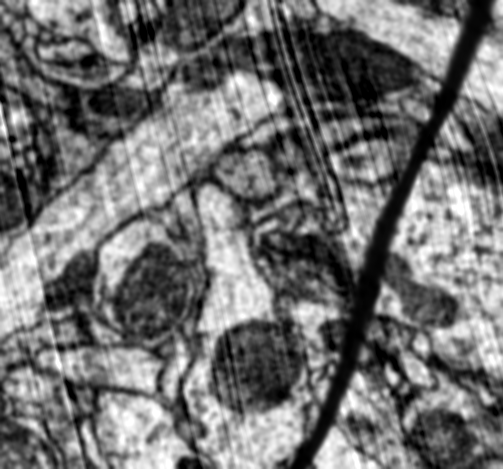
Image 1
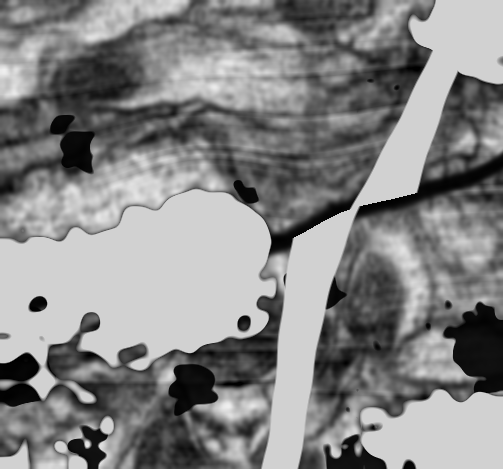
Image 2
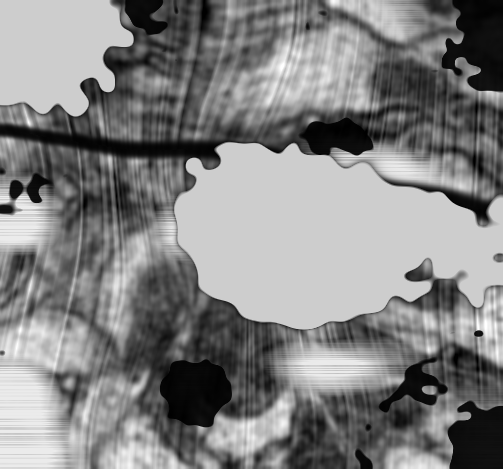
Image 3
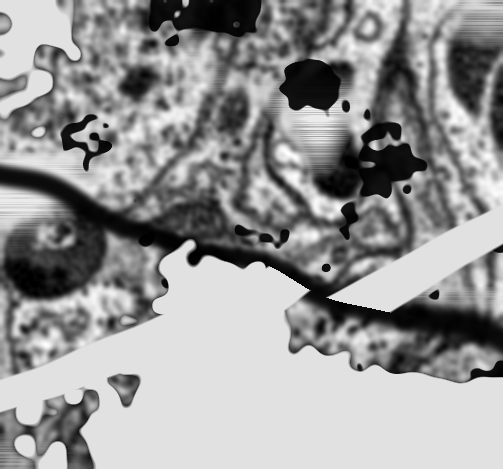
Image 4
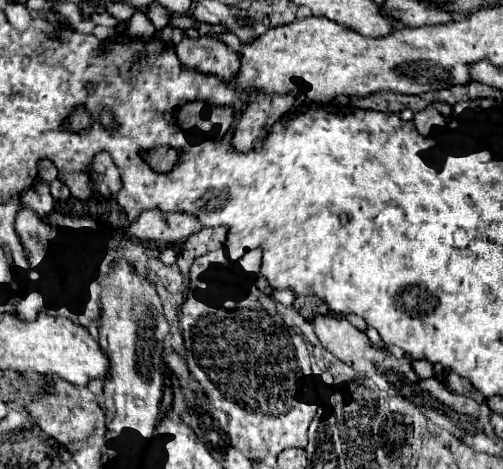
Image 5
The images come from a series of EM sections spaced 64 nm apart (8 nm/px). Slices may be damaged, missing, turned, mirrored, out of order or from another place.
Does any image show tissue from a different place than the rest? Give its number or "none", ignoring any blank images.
4

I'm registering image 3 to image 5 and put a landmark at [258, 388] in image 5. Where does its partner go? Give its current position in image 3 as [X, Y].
[244, 384]

